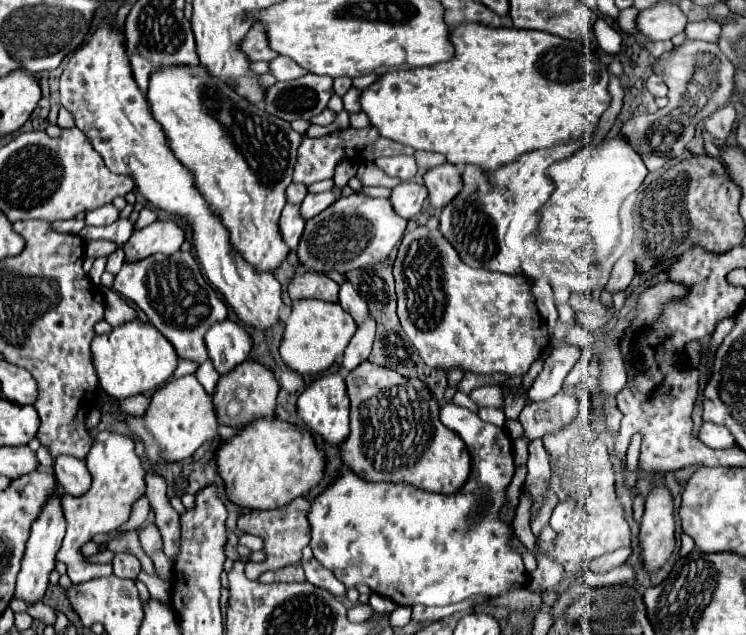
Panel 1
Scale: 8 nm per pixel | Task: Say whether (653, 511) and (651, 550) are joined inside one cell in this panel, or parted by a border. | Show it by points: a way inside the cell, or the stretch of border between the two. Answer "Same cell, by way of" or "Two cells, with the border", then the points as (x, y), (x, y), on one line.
Same cell, by way of (653, 530)

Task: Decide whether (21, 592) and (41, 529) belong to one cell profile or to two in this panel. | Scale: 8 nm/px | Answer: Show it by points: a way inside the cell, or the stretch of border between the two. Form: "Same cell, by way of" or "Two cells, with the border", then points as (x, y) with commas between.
Same cell, by way of (33, 561)

